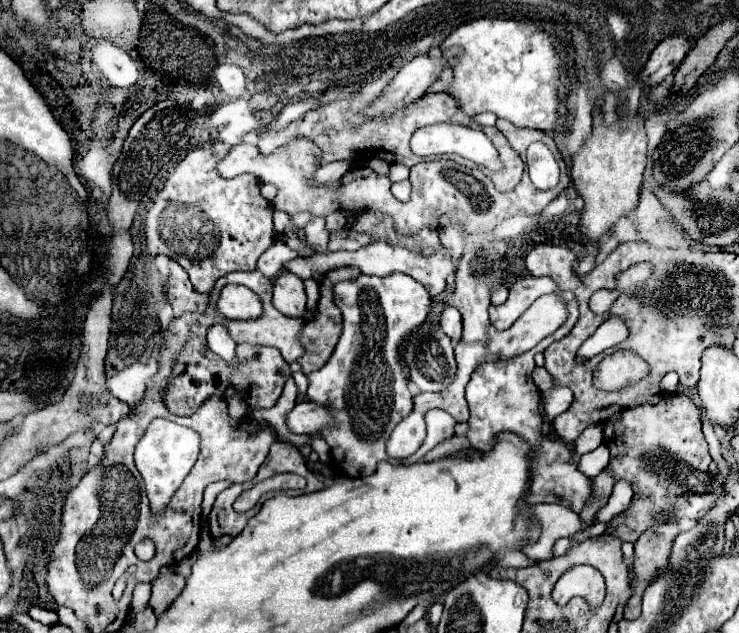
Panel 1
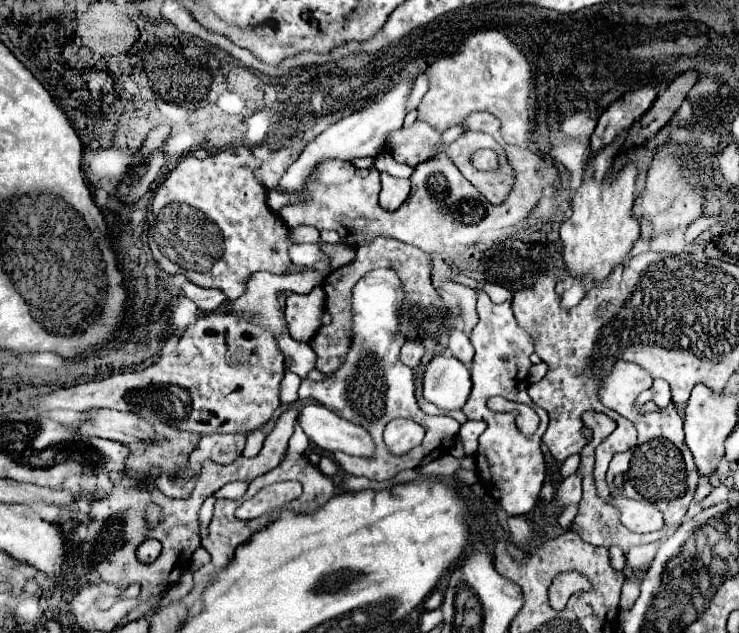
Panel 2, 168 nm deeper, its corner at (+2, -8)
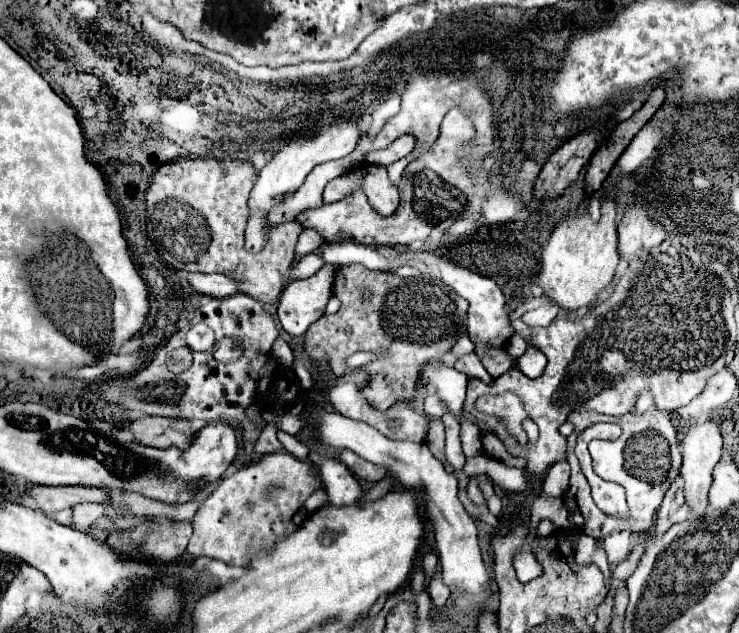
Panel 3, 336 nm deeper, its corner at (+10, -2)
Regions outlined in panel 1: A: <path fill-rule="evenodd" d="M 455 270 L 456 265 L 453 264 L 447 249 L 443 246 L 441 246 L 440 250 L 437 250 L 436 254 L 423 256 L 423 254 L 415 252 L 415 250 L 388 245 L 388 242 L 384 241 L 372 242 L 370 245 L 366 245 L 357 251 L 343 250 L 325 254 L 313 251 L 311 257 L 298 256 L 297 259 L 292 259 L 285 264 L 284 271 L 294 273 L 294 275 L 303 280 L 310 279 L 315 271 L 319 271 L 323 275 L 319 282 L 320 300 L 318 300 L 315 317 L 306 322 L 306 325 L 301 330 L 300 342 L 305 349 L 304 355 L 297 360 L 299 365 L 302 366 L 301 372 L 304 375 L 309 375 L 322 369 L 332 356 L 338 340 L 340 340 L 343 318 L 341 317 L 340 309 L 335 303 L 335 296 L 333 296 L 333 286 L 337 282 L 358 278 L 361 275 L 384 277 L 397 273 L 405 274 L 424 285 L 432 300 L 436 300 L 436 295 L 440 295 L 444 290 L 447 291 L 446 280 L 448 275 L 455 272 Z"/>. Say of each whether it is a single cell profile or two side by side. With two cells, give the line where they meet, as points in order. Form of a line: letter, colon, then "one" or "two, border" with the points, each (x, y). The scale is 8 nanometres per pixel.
A: two, border (322, 274), (334, 268), (351, 266), (357, 267), (362, 274)

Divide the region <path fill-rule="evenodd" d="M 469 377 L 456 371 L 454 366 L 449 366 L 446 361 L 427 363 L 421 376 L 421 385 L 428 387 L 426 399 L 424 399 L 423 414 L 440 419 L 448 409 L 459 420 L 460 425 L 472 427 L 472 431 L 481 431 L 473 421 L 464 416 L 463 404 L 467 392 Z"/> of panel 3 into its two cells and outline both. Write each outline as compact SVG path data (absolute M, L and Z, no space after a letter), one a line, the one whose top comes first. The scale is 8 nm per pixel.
M446 361L427 363L421 376L421 385L430 385L428 389L435 392L444 403L446 409L452 412L459 420L460 425L472 427L472 431L481 431L473 421L464 416L463 404L467 392L469 377L456 371L454 366L449 366Z
M428 390L427 392L430 393L426 395L424 409L421 407L421 411L425 415L433 417L433 419L440 419L444 415L446 407L434 391Z

